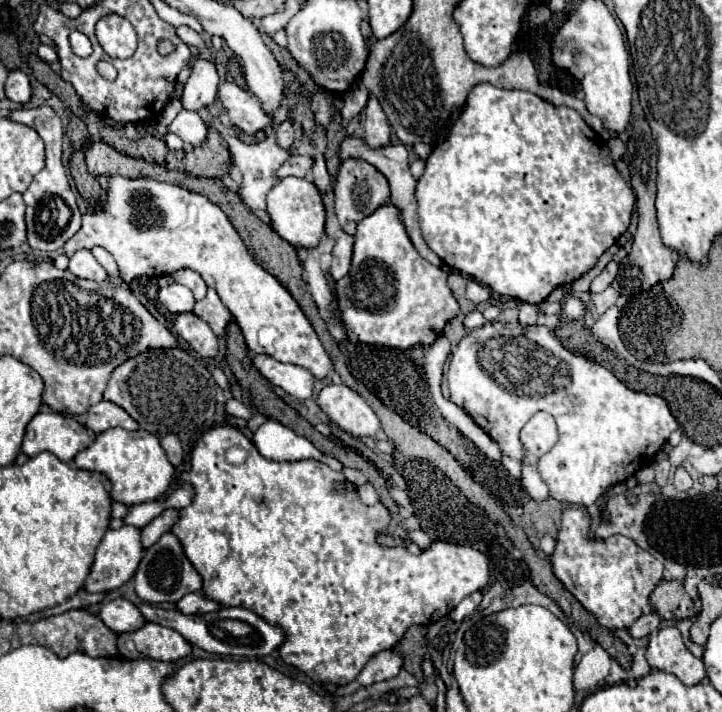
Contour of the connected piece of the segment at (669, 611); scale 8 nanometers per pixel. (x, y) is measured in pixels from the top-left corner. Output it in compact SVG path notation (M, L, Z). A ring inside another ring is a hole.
M663 580L649 596L651 608L655 614L659 614L663 620L683 620L693 618L693 602L683 590L683 584L677 580Z

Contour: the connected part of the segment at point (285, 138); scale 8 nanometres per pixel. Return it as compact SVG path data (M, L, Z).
M283 122L275 128L275 138L277 138L277 146L281 150L291 150L293 140L295 140L295 130L291 122Z

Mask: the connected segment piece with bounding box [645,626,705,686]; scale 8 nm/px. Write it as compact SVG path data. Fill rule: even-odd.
M667 626L651 636L645 658L653 670L669 672L677 676L685 686L699 684L705 678L703 662L685 648L681 634L675 626Z

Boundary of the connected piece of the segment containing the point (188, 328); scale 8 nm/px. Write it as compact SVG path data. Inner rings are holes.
M177 314L173 320L173 332L181 336L201 358L217 356L217 336L195 314Z

